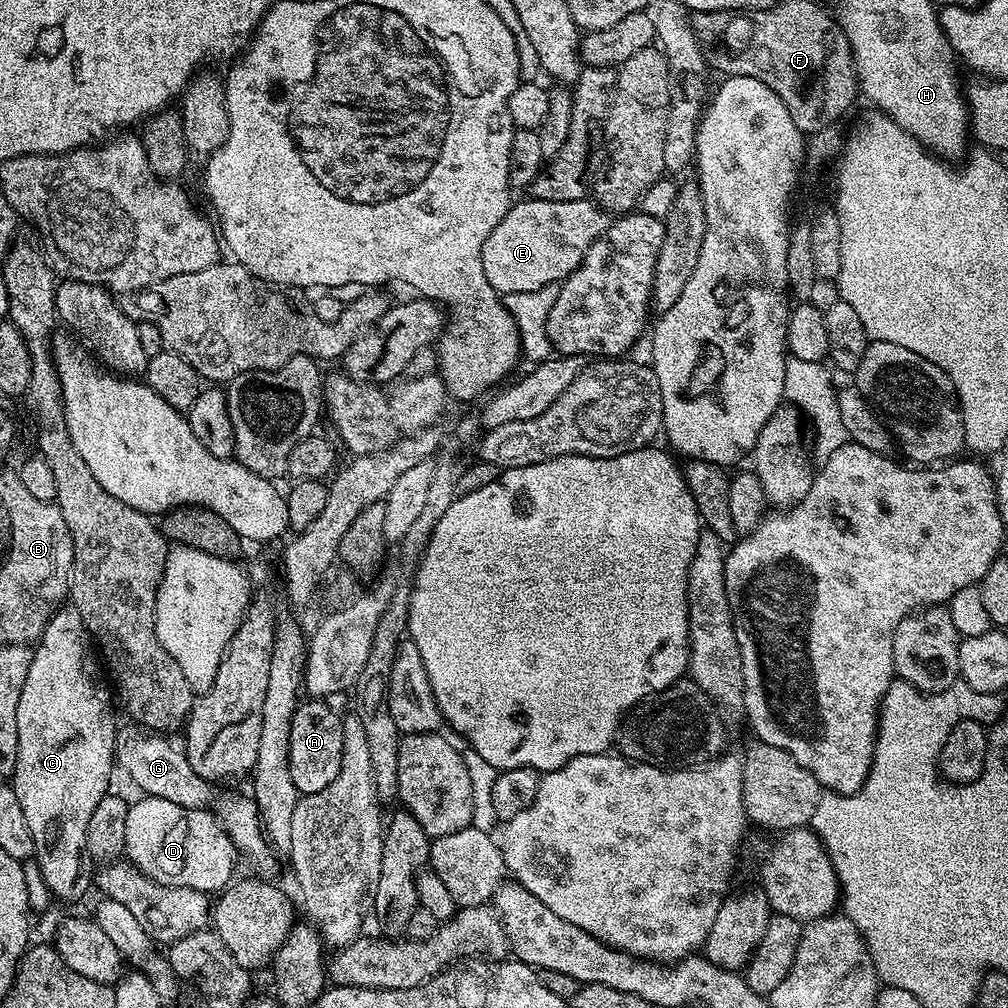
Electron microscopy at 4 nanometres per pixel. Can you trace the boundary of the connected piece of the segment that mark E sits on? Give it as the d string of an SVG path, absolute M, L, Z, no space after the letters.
M531 198L515 201L482 248L486 280L502 296L561 283L581 264L593 242L608 231L609 223L607 212L588 198L574 202L546 202Z

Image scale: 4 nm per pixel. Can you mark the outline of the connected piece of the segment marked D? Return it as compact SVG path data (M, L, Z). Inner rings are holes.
M144 796L137 804L129 803L124 852L127 863L155 884L196 888L209 894L228 887L238 859L236 847L211 811L183 808L153 796Z

